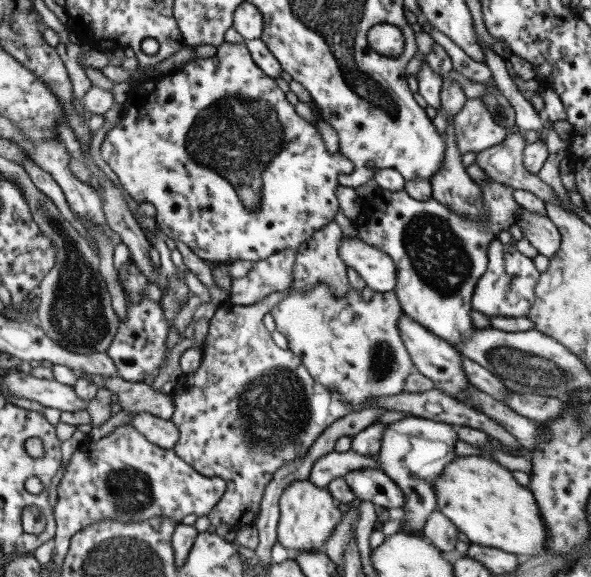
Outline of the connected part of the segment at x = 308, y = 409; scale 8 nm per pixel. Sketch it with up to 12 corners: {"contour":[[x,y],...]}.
{"contour":[[227,301],[170,392],[174,454],[254,523],[265,486],[350,411]]}

